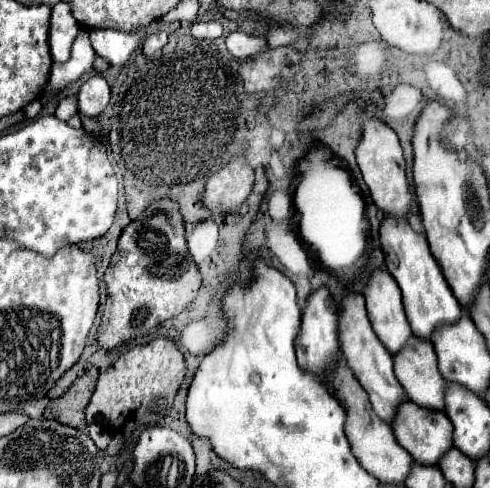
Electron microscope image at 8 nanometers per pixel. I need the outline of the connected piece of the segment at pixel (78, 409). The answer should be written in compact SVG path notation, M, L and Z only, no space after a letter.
M92 366L68 388L66 394L48 402L44 418L58 420L58 422L74 426L74 428L86 428L84 410L94 392L96 380L98 380L98 368Z

